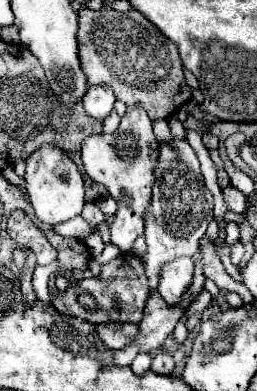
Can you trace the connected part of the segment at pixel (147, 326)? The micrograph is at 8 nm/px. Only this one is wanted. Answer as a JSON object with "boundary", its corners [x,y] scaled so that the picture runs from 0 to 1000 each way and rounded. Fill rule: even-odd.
{"boundary":[[[739,737],[708,752],[700,772],[685,772],[685,777],[654,777],[607,742],[591,742],[568,767],[568,783],[560,783],[560,813],[537,829],[545,849],[506,885],[444,900],[451,931],[498,936],[498,931],[514,931],[514,921],[537,900],[591,900],[591,895],[623,890],[638,880],[638,870],[669,854],[685,824],[732,788],[739,767],[747,767]]]}

